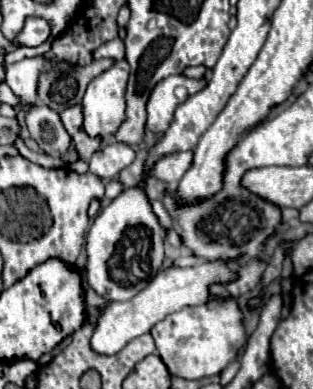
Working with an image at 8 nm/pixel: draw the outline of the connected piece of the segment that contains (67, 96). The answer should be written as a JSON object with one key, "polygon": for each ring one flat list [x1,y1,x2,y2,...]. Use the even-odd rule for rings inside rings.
{"polygon":[[100,58,92,60,88,66,70,66,70,64,58,64,54,68,46,68,40,74,38,82,38,98,50,106,56,112,62,112,70,106,76,106,82,102,86,86,108,70,114,64,112,58]]}

